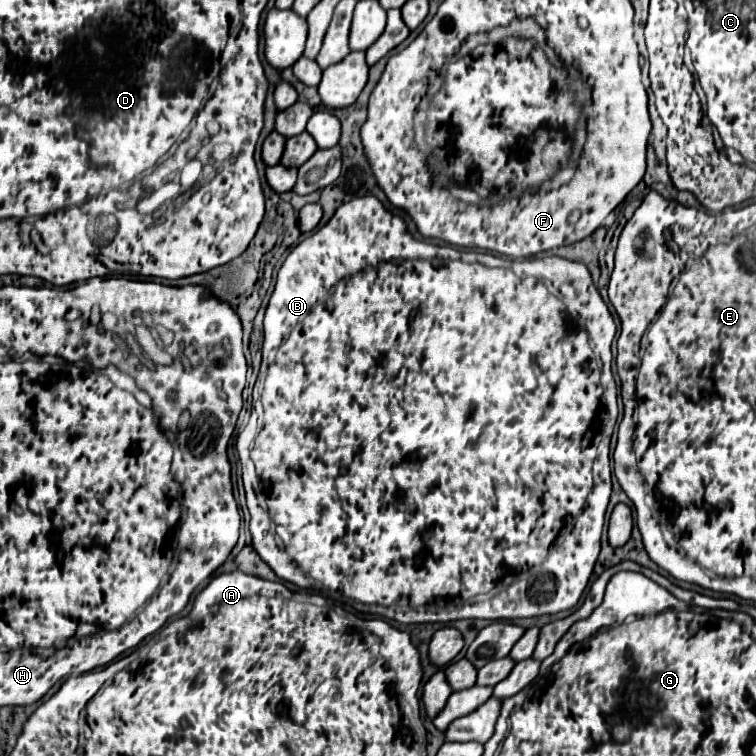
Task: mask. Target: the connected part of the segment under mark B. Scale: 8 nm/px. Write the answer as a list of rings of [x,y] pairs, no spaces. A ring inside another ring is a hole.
[[[364,196],[364,198],[356,198],[350,200],[346,204],[342,204],[334,216],[328,220],[326,226],[322,226],[320,230],[316,230],[314,234],[310,234],[308,238],[304,238],[300,244],[296,244],[292,248],[292,252],[288,254],[288,258],[284,260],[282,268],[278,270],[278,278],[276,278],[276,286],[274,292],[270,296],[270,302],[266,306],[266,314],[264,314],[264,336],[278,336],[282,338],[282,344],[278,346],[276,358],[270,362],[268,368],[268,376],[264,382],[264,392],[258,392],[258,400],[252,408],[252,418],[248,422],[248,426],[244,428],[244,432],[238,434],[238,456],[240,456],[240,464],[242,464],[242,480],[244,480],[244,490],[246,490],[246,502],[248,502],[248,510],[250,510],[250,532],[252,532],[252,546],[254,550],[260,554],[260,558],[274,570],[274,574],[286,582],[292,582],[300,588],[316,588],[316,590],[326,590],[330,598],[344,602],[346,606],[352,606],[358,612],[366,612],[366,614],[378,614],[384,616],[386,620],[394,620],[398,624],[424,624],[424,622],[450,622],[450,620],[460,619],[486,619],[486,620],[510,620],[510,618],[532,618],[542,616],[542,614],[556,614],[562,610],[570,610],[578,604],[590,574],[594,570],[594,564],[598,560],[598,552],[600,552],[600,536],[602,536],[602,528],[604,528],[604,514],[608,508],[608,500],[612,493],[612,471],[609,466],[608,446],[610,446],[610,438],[614,432],[616,425],[616,416],[618,416],[617,390],[616,383],[612,374],[611,364],[613,359],[611,352],[612,340],[616,336],[616,324],[608,306],[604,304],[602,296],[598,294],[596,286],[592,284],[590,272],[584,264],[572,262],[572,260],[564,260],[558,256],[533,256],[527,259],[507,260],[504,257],[496,256],[490,252],[481,251],[466,251],[454,250],[450,246],[434,246],[434,244],[426,244],[420,240],[414,240],[408,232],[406,232],[406,224],[400,216],[394,216],[392,212],[388,212],[382,202],[374,196]],[[516,574],[514,582],[518,584],[498,584],[502,580],[506,580],[506,576]],[[438,596],[454,596],[448,598],[456,600],[456,606],[444,608],[444,604],[440,602],[438,608],[434,608],[434,600]]]

